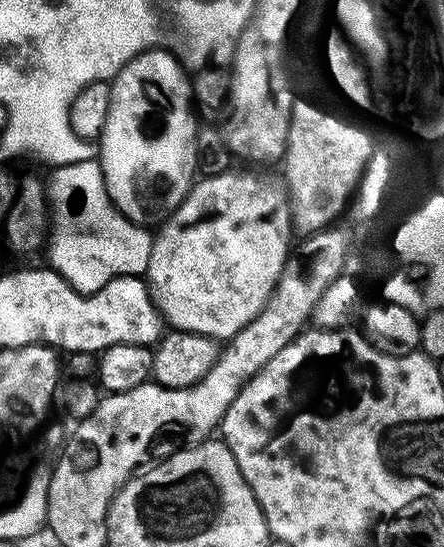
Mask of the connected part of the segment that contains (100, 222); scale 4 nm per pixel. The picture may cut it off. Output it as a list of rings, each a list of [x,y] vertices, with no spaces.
[[[98,160],[69,163],[50,170],[51,182],[46,182],[49,202],[49,236],[45,253],[50,268],[62,275],[78,293],[96,293],[118,277],[146,274],[149,255],[153,251],[150,228],[130,221],[109,199],[105,191],[103,169]]]

